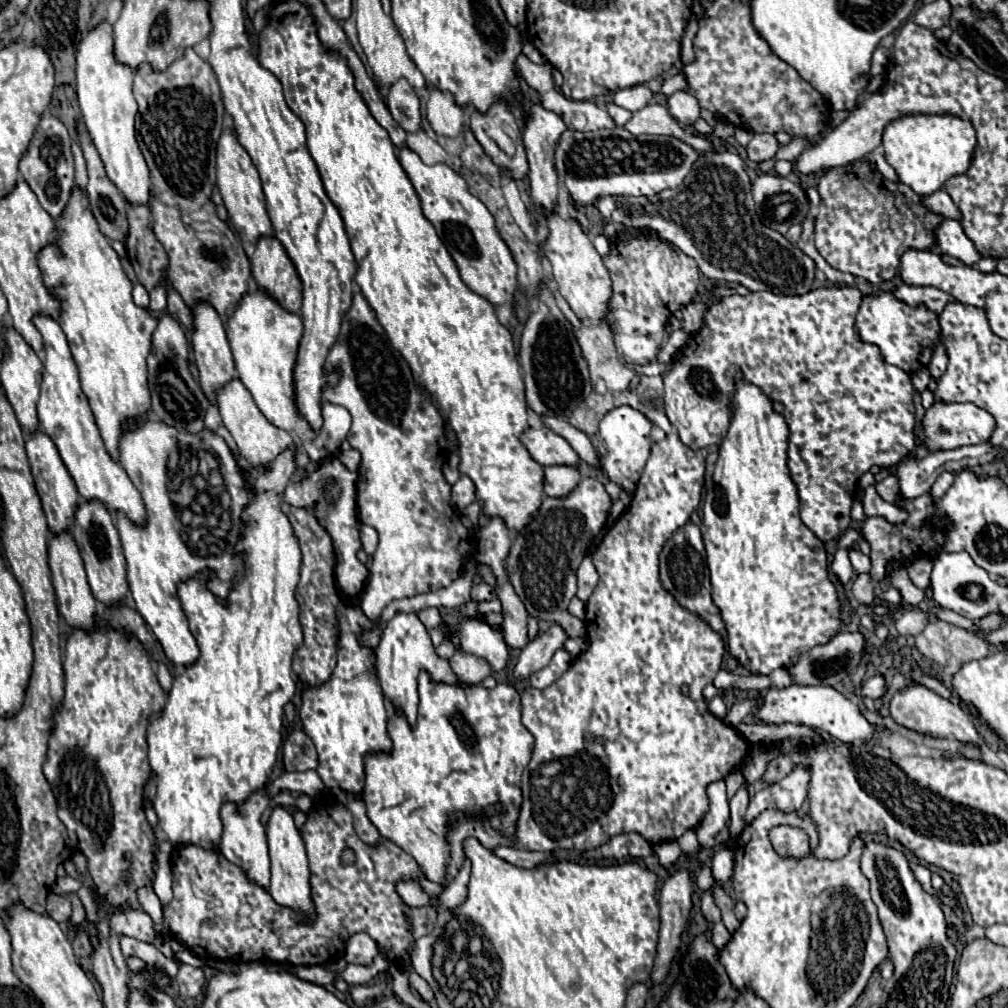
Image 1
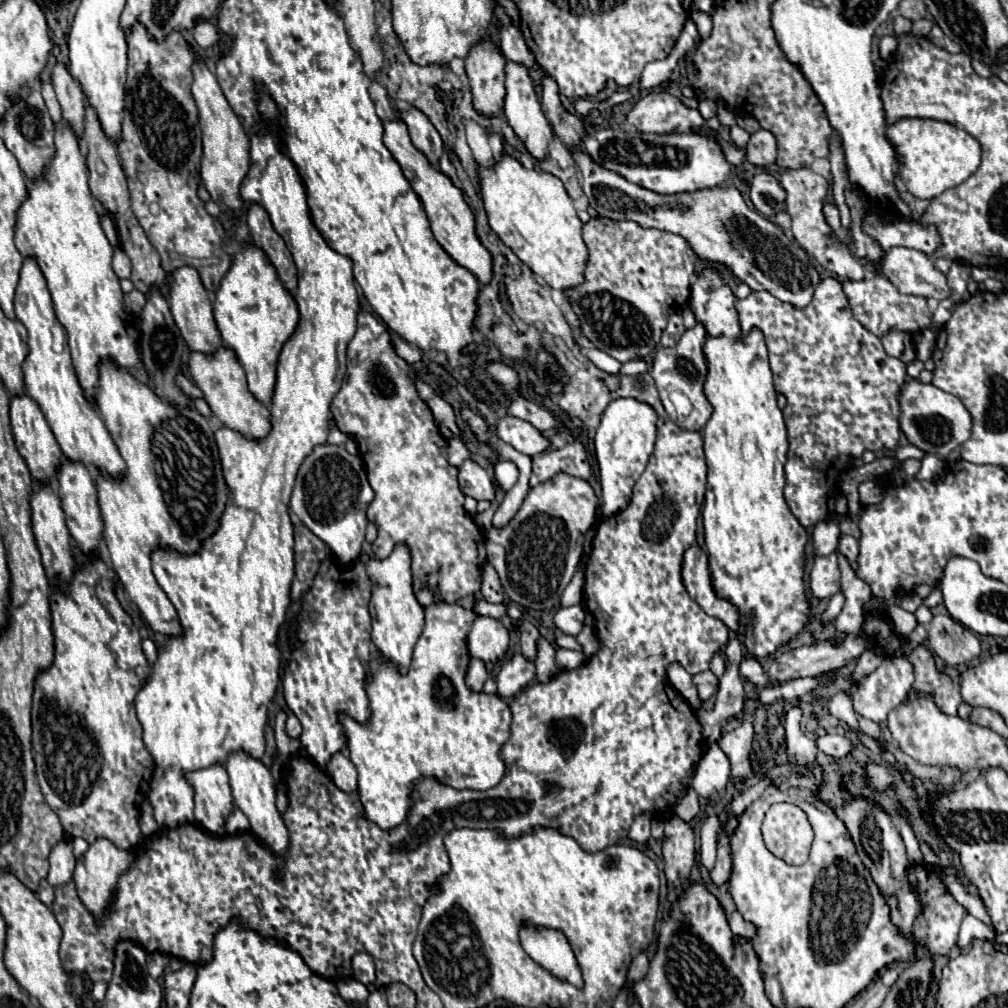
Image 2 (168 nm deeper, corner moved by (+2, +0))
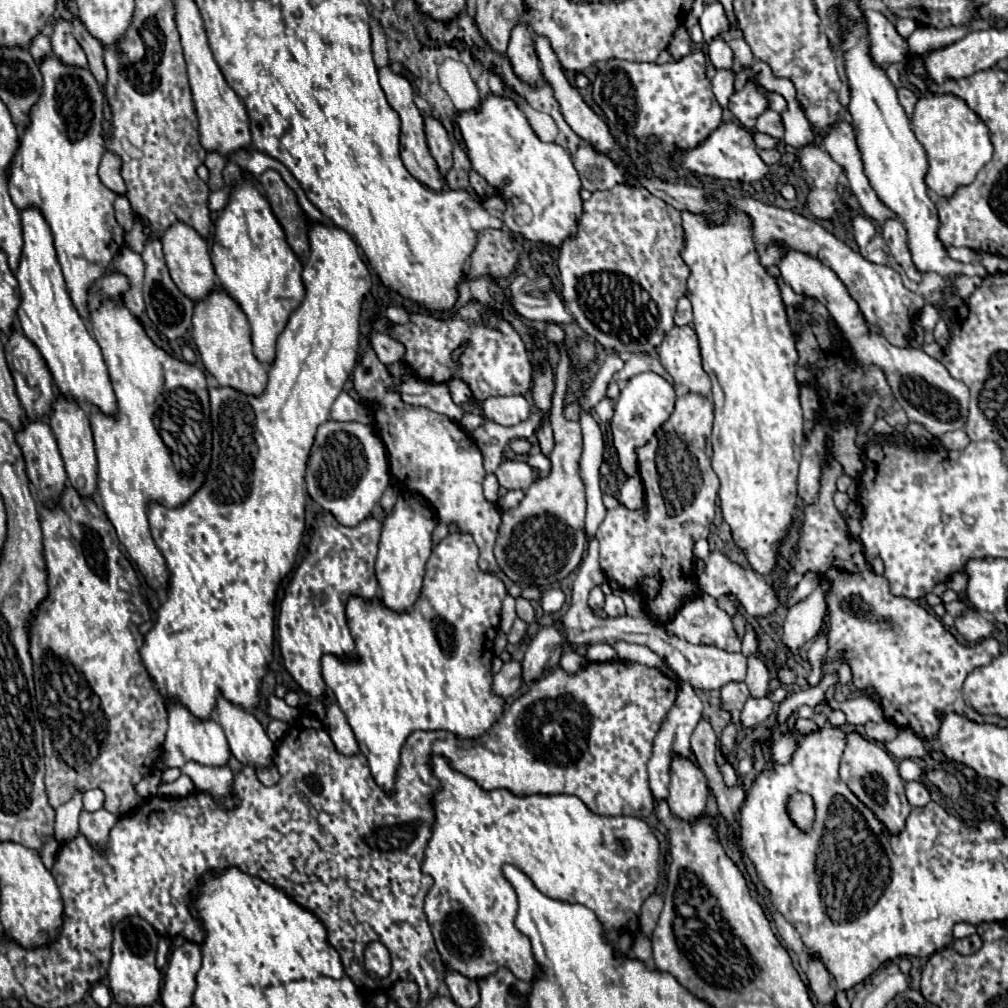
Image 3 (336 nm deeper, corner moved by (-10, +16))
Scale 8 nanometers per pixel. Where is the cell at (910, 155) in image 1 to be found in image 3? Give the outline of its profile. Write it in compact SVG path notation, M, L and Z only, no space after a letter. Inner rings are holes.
M925 96L915 104L915 112L911 118L911 128L917 140L923 144L927 152L927 174L925 182L939 196L951 196L955 188L963 184L971 184L977 172L991 160L993 146L989 140L989 128L983 120L957 96Z

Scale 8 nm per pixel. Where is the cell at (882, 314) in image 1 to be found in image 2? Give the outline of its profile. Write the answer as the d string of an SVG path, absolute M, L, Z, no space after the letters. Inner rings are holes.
M889 332L881 338L883 346L885 346L885 352L893 358L899 358L903 360L905 364L907 362L913 362L915 360L915 344L913 344L913 338L909 332Z

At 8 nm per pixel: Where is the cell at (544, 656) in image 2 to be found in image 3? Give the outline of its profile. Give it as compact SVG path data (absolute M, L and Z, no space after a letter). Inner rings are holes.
M565 646L563 654L561 654L561 660L559 660L559 666L561 666L565 672L577 672L585 662L587 662L587 660L581 658L579 654L575 654L573 648Z

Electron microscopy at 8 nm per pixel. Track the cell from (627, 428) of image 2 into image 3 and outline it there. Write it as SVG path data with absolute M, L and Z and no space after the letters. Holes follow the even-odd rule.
M643 372L627 380L627 384L621 388L621 394L613 406L613 418L611 418L611 432L613 432L613 446L619 456L619 468L625 472L627 478L639 476L639 460L637 450L645 446L655 432L665 424L665 420L671 416L675 404L675 390L669 382L665 382L655 372Z

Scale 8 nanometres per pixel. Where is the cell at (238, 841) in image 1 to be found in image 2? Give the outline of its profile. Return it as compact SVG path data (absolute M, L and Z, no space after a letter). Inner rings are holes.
M223 764L185 772L185 780L195 792L195 822L211 834L225 834L223 822L233 810L229 776Z

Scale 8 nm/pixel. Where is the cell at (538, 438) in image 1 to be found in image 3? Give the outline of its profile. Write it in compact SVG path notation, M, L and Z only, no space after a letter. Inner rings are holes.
M525 396L487 398L481 406L483 416L501 426L515 426L519 422L525 422L533 412L533 404Z

